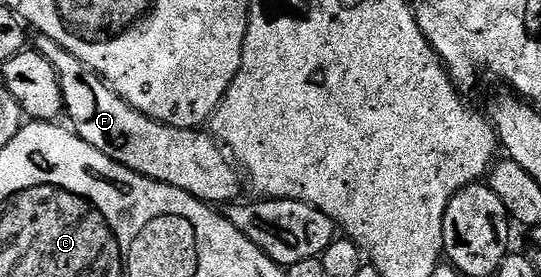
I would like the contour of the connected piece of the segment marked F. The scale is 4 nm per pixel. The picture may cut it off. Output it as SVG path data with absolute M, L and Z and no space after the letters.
M38 36L36 42L36 50L48 58L48 62L52 62L58 75L60 90L64 94L65 119L70 119L69 127L80 139L88 142L88 146L100 150L100 154L136 174L176 190L184 190L205 204L225 206L239 199L238 184L234 181L235 165L213 135L202 130L168 126L148 118L124 102L124 98L116 95L105 80L84 66L84 62L52 42L52 38Z

